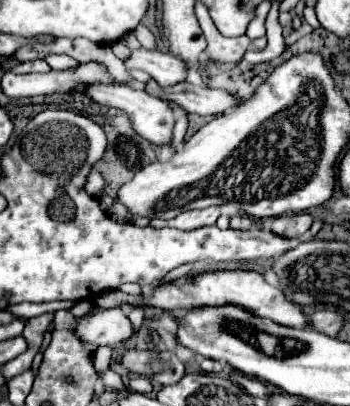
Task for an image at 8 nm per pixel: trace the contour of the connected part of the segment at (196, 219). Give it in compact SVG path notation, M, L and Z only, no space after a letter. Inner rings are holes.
M206 207L196 211L186 211L178 215L176 219L152 219L150 227L176 227L176 229L198 229L206 225L214 225L220 217L220 207Z

